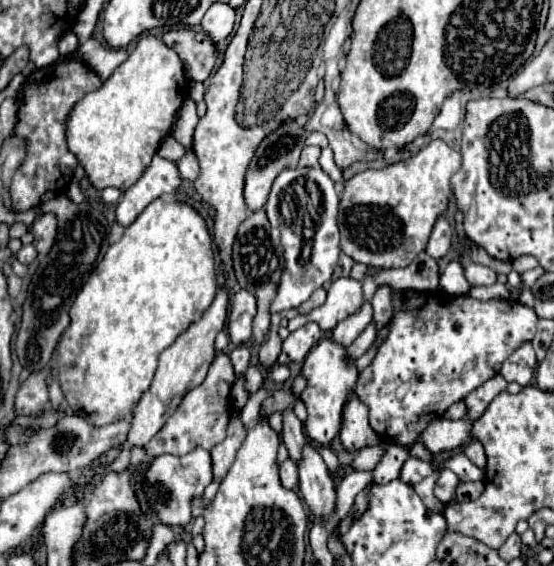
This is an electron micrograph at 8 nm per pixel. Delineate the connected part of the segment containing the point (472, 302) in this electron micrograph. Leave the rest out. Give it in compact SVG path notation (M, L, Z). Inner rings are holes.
M395 291L393 305L395 311L391 319L391 331L385 343L379 347L373 363L359 373L355 393L369 407L369 425L383 441L409 447L413 457L431 459L431 453L423 445L413 445L419 433L427 427L429 421L439 419L451 403L461 401L467 393L471 393L491 375L495 375L501 363L523 341L531 341L535 335L537 315L531 307L521 305L515 299L479 301L469 295L455 297L441 291L421 293L407 301L401 301Z

